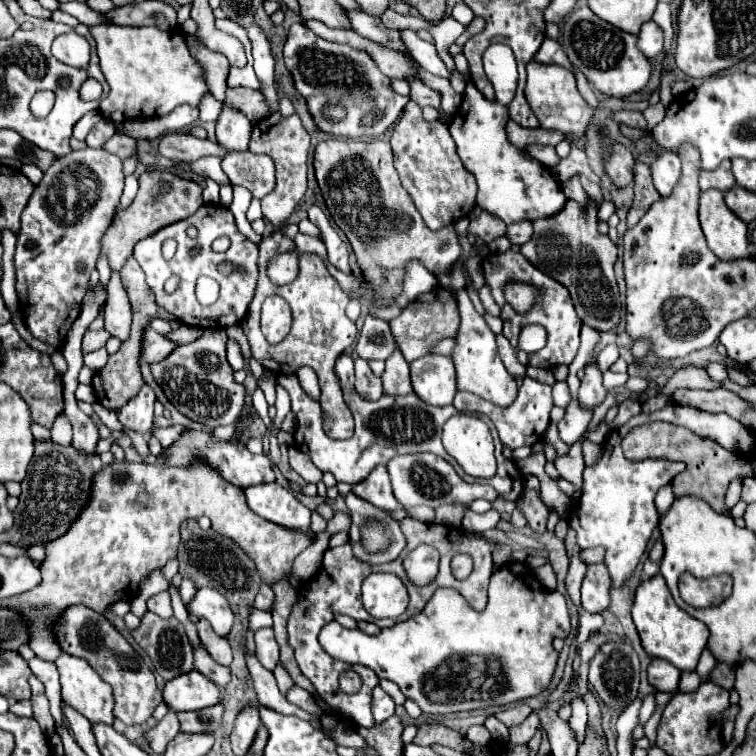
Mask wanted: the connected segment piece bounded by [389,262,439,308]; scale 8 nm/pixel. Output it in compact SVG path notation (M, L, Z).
M409 262L407 264L407 274L405 274L405 282L403 282L403 292L397 300L391 300L389 304L397 304L401 308L405 308L409 302L413 302L419 294L431 291L439 286L437 278L431 274L423 264L417 262Z

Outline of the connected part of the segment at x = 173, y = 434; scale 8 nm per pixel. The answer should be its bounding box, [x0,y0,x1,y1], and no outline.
[153,424,187,448]

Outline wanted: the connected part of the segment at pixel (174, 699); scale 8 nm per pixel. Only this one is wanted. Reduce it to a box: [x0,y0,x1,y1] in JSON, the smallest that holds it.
[163,670,221,712]

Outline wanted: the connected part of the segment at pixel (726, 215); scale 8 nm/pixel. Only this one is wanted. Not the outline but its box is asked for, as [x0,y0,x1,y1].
[699,190,751,260]

